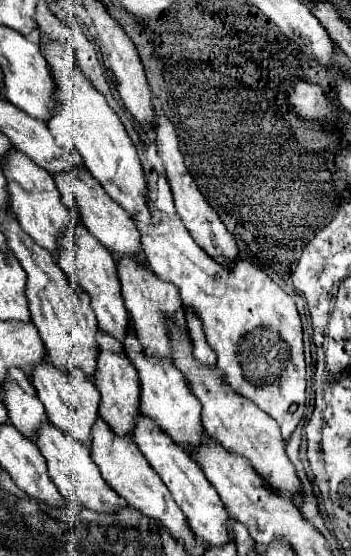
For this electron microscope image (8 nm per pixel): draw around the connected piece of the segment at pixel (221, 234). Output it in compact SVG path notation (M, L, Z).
M156 114L156 124L154 124L154 142L156 142L156 148L158 148L158 154L164 162L164 172L166 172L166 178L168 178L168 184L172 188L172 196L174 196L174 206L176 206L176 212L180 216L180 220L184 222L184 226L188 228L190 236L194 238L194 242L210 256L214 256L218 262L232 262L238 258L238 246L236 246L236 240L234 236L226 230L226 226L222 224L222 220L218 218L218 214L214 212L214 208L206 202L206 198L202 196L202 192L198 190L192 174L188 172L186 164L184 164L184 158L182 158L182 152L178 148L178 136L174 132L174 126L172 122L168 120L166 114Z

